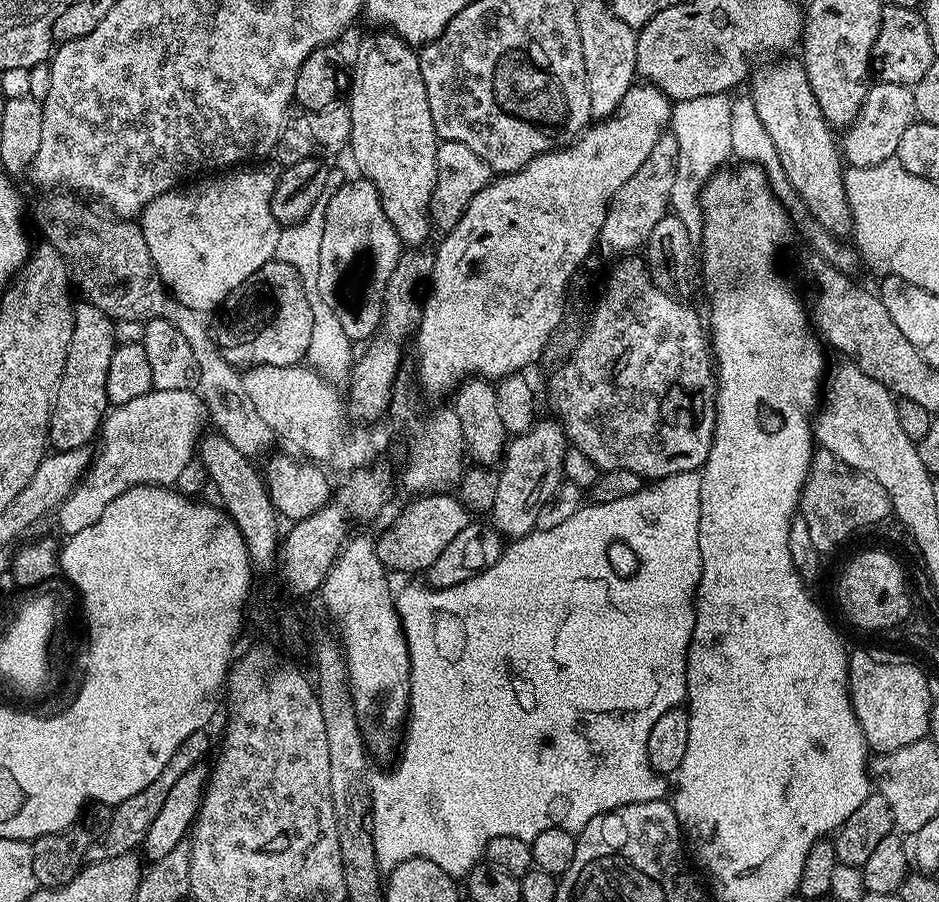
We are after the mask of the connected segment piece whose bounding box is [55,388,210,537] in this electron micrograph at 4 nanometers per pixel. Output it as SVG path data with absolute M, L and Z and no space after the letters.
M187 388L186 390L153 390L142 394L142 398L134 398L131 402L125 404L115 405L109 411L108 415L104 417L104 423L98 433L98 445L100 444L100 452L98 448L98 455L95 457L91 469L84 473L84 479L77 484L76 489L61 502L58 511L55 513L56 520L60 523L60 528L64 531L65 537L78 534L78 530L86 530L86 526L90 526L102 514L102 510L106 510L106 506L110 502L114 502L114 498L118 498L118 494L122 494L128 488L133 488L139 484L155 484L157 486L172 486L175 485L175 480L185 475L188 471L188 464L197 455L198 445L205 435L204 423L207 425L210 420L208 407L204 404L204 398L200 395L199 391Z

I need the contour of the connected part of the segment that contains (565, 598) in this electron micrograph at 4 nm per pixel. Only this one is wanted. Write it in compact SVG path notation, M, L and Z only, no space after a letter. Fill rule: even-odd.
M683 472L683 473L682 473L682 474L674 474L674 475L673 475L673 476L666 476L666 477L664 477L664 479L662 479L662 480L658 480L658 481L655 481L655 482L652 482L652 483L649 483L649 484L648 484L648 485L647 485L647 486L644 486L644 487L641 487L641 490L640 490L640 492L639 492L639 493L638 493L638 494L630 494L630 498L618 498L618 502L606 502L606 503L605 503L605 504L593 504L593 503L591 503L591 502L588 502L588 503L585 503L585 504L584 504L584 505L583 505L583 506L582 506L582 507L581 507L581 508L579 508L579 509L578 509L578 511L577 511L577 512L575 512L575 513L574 513L574 514L570 514L570 518L566 518L566 522L562 522L562 523L560 523L560 524L559 524L559 526L554 526L554 530L533 530L533 531L532 531L532 533L530 533L530 535L528 535L528 536L521 536L521 537L519 537L519 538L516 538L516 539L513 539L513 540L512 540L512 541L511 541L511 543L509 543L509 544L508 544L508 545L507 545L507 547L505 547L505 550L504 550L504 553L503 553L503 554L502 554L502 555L500 555L500 557L499 557L499 558L498 558L498 562L494 562L494 566L490 566L490 567L489 567L489 568L487 568L487 569L486 569L486 570L482 570L482 571L481 571L481 572L480 572L480 573L478 573L478 575L477 575L477 576L475 576L475 577L474 577L474 578L470 578L470 579L469 579L469 580L467 580L467 581L466 581L466 582L458 582L458 584L457 584L457 585L456 585L456 586L450 586L450 587L449 587L449 588L437 588L437 589L435 589L435 588L433 588L433 587L431 587L431 586L429 586L429 585L428 585L428 584L427 584L427 583L424 583L424 582L421 582L421 584L412 584L412 585L410 585L410 586L409 586L409 588L404 588L404 589L402 589L402 590L401 590L401 592L398 592L398 595L397 595L397 596L396 596L396 597L395 597L395 602L396 602L396 609L397 609L397 610L398 610L398 614L399 614L399 615L400 615L400 624L401 624L401 626L403 626L403 628L404 628L404 637L405 637L405 638L406 638L406 639L407 639L407 640L408 640L408 653L409 653L409 654L410 654L410 698L411 698L411 702L410 702L410 703L408 703L408 721L407 721L407 724L406 724L406 731L405 731L405 732L404 732L404 733L403 733L403 736L402 736L402 747L401 747L401 748L400 748L400 749L399 749L399 752L400 752L400 751L401 751L401 752L400 752L400 761L398 761L398 762L397 762L397 764L396 764L396 765L394 765L394 766L393 766L393 768L392 768L392 772L380 772L380 773L378 773L378 774L377 774L377 776L376 776L376 777L375 777L375 775L373 775L373 776L372 776L372 777L371 777L371 780L370 780L370 829L371 829L371 834L372 834L372 840L373 840L373 844L374 844L374 854L375 854L375 855L376 855L376 856L377 856L377 862L378 862L378 864L379 864L379 867L380 867L380 868L381 868L381 869L384 869L384 870L391 870L391 869L393 869L393 868L395 868L395 867L396 867L396 865L397 865L397 864L401 864L401 863L402 863L402 862L406 862L406 861L407 861L407 860L409 860L409 859L410 859L410 858L414 858L414 857L415 857L415 856L421 856L421 857L422 857L422 858L426 858L426 859L427 859L427 860L429 860L429 861L430 861L430 862L434 862L434 863L435 863L435 864L437 864L437 865L438 865L438 866L442 866L442 870L446 870L446 874L447 874L447 875L448 875L448 876L450 876L450 877L453 877L453 878L464 878L464 877L467 877L467 874L468 874L468 871L470 871L470 870L471 870L471 868L474 868L474 867L476 867L476 865L477 865L477 864L479 864L479 863L481 863L481 860L482 860L482 857L483 857L483 854L484 854L484 851L485 851L485 850L486 850L486 846L487 846L487 845L488 845L488 844L489 844L489 843L490 843L490 842L491 842L491 841L492 841L492 840L493 840L493 839L494 839L494 838L502 838L502 837L503 837L503 836L505 836L505 837L506 837L506 838L522 838L522 839L523 839L523 840L526 840L526 841L529 841L529 842L531 842L531 840L532 840L532 839L533 839L533 838L534 838L534 837L535 837L535 836L537 836L537 835L538 835L538 834L542 834L542 830L550 830L550 829L551 829L551 828L561 828L561 829L562 829L562 830L566 830L566 831L567 831L567 832L571 832L571 833L573 833L573 834L579 834L579 833L580 833L580 832L581 832L581 830L582 830L582 829L583 829L583 828L584 828L584 827L585 827L585 826L586 826L586 822L590 822L590 818L598 818L598 814L599 814L599 813L600 813L600 812L609 812L609 811L610 811L610 810L614 810L614 809L615 809L615 808L621 808L621 807L622 807L622 806L626 806L626 805L627 805L627 804L637 804L637 803L638 803L638 802L654 802L654 801L655 801L655 800L662 800L662 799L665 799L665 796L666 796L666 793L664 793L664 791L666 791L666 790L667 790L667 788L668 788L668 791L669 791L669 788L670 788L670 784L669 784L669 781L668 781L668 784L667 784L667 782L666 782L666 781L664 781L664 780L667 780L667 779L665 779L665 777L664 777L664 776L663 776L663 775L661 775L661 773L658 773L658 772L656 772L656 771L654 771L654 769L652 769L652 767L651 767L651 765L649 765L649 764L648 764L648 739L649 739L649 738L650 738L650 730L654 730L654 722L658 722L658 718L662 718L662 714L666 714L666 710L670 710L670 709L671 709L671 708L678 708L678 707L681 707L681 705L683 705L683 704L684 704L684 703L685 703L685 700L686 700L686 697L687 697L687 695L688 695L688 683L687 683L687 682L686 682L686 670L687 670L687 669L688 669L688 647L689 647L689 646L690 646L690 642L691 642L691 641L692 641L692 631L693 631L693 630L694 630L694 622L695 622L695 621L696 621L696 606L695 606L695 603L694 603L694 589L695 589L695 587L696 587L696 585L697 585L697 584L699 584L699 583L700 583L700 551L699 551L699 550L698 550L698 518L699 518L699 517L700 517L700 503L701 503L701 502L702 502L702 475L701 475L701 473L700 473L700 472ZM444 616L449 616L449 618L450 618L450 619L452 619L452 620L453 620L453 622L454 622L454 623L456 623L456 624L444 624Z

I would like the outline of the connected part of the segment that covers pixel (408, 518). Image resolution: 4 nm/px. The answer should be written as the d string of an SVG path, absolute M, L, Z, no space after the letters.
M420 494L409 508L404 508L400 512L400 517L381 534L380 540L375 541L378 558L384 563L385 569L396 572L420 572L423 573L431 564L436 561L438 554L454 542L454 534L462 534L466 526L470 523L470 512L465 508L463 502L452 494Z

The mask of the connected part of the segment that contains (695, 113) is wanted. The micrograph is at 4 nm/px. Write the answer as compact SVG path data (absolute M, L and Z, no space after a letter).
M726 94L707 95L704 98L677 101L672 107L670 132L678 142L674 186L671 187L669 207L673 215L684 223L694 244L701 243L704 236L704 211L700 194L705 181L725 165L733 153L731 128L731 97Z

